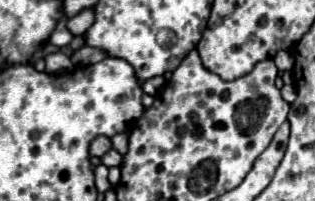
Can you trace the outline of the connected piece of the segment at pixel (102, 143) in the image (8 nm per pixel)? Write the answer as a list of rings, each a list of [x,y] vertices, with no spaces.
[[[97,136],[97,138],[91,142],[91,146],[89,146],[89,154],[101,158],[109,148],[111,148],[111,140],[109,140],[107,136]]]

